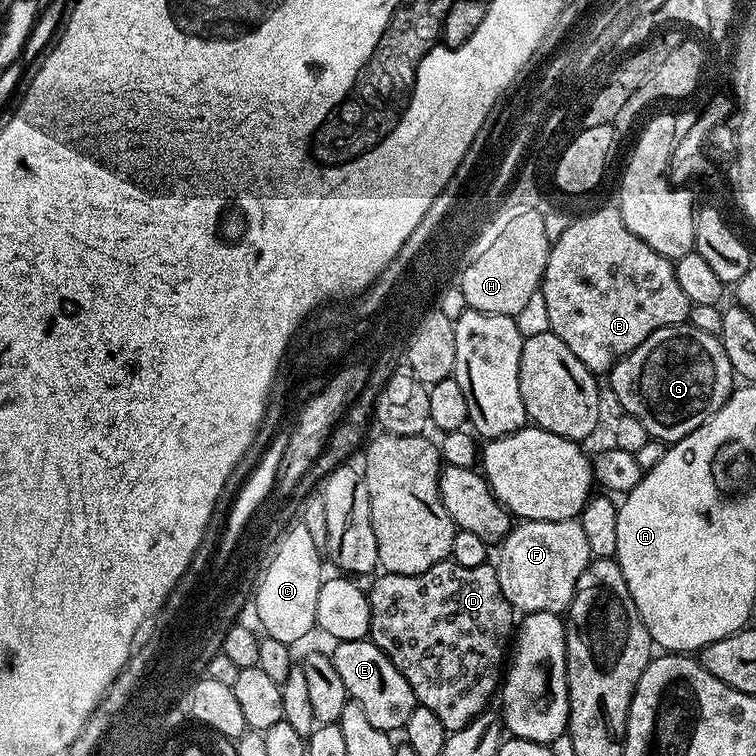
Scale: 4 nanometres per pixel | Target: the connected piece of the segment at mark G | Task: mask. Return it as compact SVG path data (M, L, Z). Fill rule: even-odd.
M687 322L682 324L671 324L665 328L654 330L654 334L650 334L650 338L643 340L629 356L624 356L612 365L612 370L607 373L606 380L609 380L609 382L612 383L613 394L616 395L617 402L624 407L621 409L623 409L627 415L638 418L638 422L642 422L642 426L646 426L648 435L653 441L668 440L664 442L681 440L682 438L686 438L686 434L698 430L698 426L702 426L702 422L709 420L709 418L728 401L729 396L731 396L734 391L734 383L732 384L732 380L734 381L734 373L730 366L730 358L726 358L726 350L722 346L719 336L706 334L706 330L698 330L695 326Z

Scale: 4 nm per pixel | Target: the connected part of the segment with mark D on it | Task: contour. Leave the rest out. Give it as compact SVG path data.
M449 558L430 566L430 570L426 570L422 574L411 576L410 574L384 572L377 575L376 578L377 580L373 582L372 588L367 589L368 605L370 606L370 630L368 631L368 636L372 643L378 646L378 650L382 650L382 654L386 654L386 658L390 658L390 662L394 662L398 674L402 674L402 678L406 678L406 682L410 682L410 690L414 690L417 705L433 712L441 720L442 726L448 733L451 734L462 730L462 726L474 722L474 718L478 718L486 711L491 705L488 703L491 702L492 695L495 692L497 695L498 689L502 684L502 665L505 663L506 653L509 651L510 641L514 636L514 620L512 624L514 609L510 606L510 602L506 602L506 594L502 594L502 586L498 586L498 574L495 567L491 563L486 563L482 566L458 566Z

